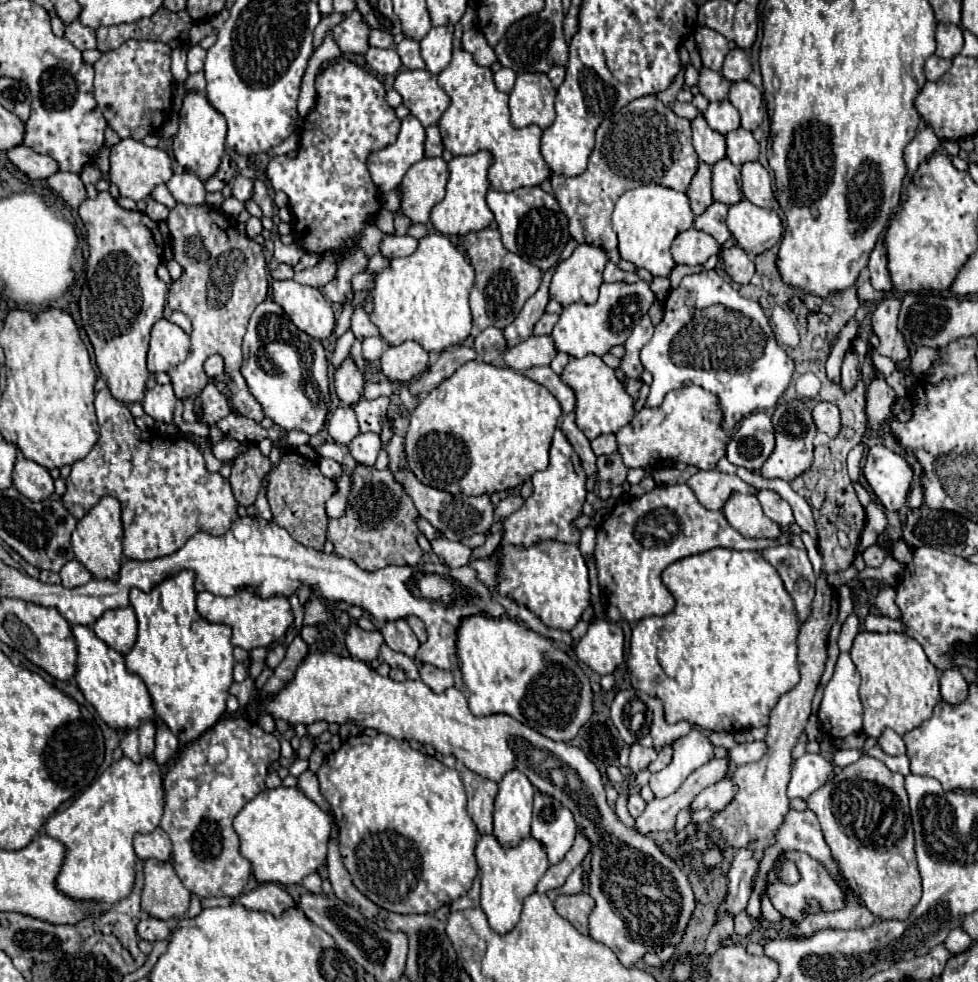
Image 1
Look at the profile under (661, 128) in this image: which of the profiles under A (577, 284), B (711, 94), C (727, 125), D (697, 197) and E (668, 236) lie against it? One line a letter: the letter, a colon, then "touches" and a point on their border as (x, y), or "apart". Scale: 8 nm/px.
A: touches (594, 245)
B: apart
C: apart
D: touches (692, 178)
E: touches (634, 188)

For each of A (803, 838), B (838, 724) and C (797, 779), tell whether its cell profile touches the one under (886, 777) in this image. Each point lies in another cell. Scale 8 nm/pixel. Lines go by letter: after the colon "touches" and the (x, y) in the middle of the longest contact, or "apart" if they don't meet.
A: touches (824, 836)
B: apart
C: touches (818, 788)

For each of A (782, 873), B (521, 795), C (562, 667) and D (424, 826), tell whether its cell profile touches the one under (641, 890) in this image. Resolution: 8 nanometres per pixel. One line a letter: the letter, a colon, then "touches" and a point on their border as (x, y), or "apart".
A: apart
B: touches (522, 773)
C: touches (514, 719)
D: touches (394, 737)

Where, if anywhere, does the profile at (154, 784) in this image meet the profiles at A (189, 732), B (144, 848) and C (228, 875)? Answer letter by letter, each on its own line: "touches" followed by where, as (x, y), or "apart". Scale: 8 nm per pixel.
A: apart
B: touches (142, 833)
C: touches (163, 801)

